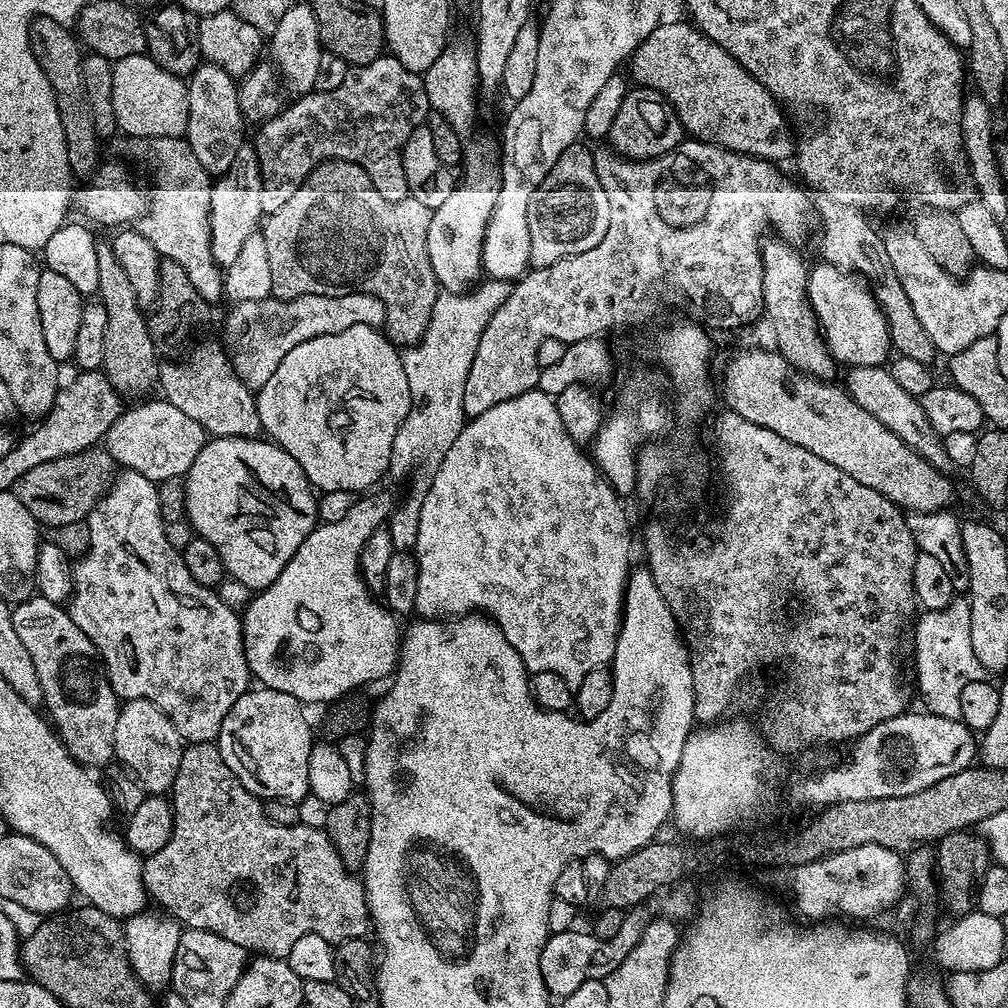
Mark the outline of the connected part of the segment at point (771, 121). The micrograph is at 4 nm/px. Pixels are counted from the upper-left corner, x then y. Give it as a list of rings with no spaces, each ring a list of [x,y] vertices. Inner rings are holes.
[[[676,20],[673,24],[662,22],[648,37],[637,46],[630,57],[632,64],[631,79],[641,88],[652,88],[668,100],[689,137],[717,144],[730,152],[739,152],[742,156],[754,156],[758,159],[781,162],[793,155],[794,140],[788,129],[788,120],[784,117],[785,109],[779,100],[758,82],[747,70],[722,46],[705,36],[691,23]]]

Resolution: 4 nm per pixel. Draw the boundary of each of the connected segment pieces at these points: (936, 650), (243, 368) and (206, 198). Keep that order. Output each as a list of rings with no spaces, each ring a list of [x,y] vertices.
[[[953,598],[950,606],[934,612],[921,611],[916,624],[916,684],[920,687],[920,696],[924,699],[923,707],[935,716],[959,720],[959,695],[970,682],[985,679],[986,673],[982,662],[974,658],[974,646],[970,646],[970,606],[967,599]]]
[[[365,292],[341,296],[306,294],[293,300],[269,298],[259,301],[258,308],[264,312],[276,312],[276,316],[263,320],[252,313],[252,304],[233,307],[228,316],[228,344],[232,347],[230,363],[244,385],[253,390],[266,386],[266,382],[270,382],[270,374],[278,370],[278,362],[282,362],[282,358],[286,358],[286,354],[301,342],[326,334],[342,334],[342,330],[350,330],[350,326],[370,326],[380,330],[386,318],[382,302]]]
[[[142,136],[128,138],[123,141],[124,148],[140,164],[148,164],[148,172],[156,179],[156,189],[150,192],[150,207],[148,213],[138,222],[138,230],[142,238],[147,238],[150,246],[165,260],[178,262],[182,270],[194,282],[194,290],[202,294],[209,302],[216,302],[224,296],[224,277],[221,265],[212,259],[210,246],[210,226],[208,225],[208,211],[210,210],[210,194],[212,193],[213,177],[194,158],[194,150],[190,150],[187,139],[179,136]]]

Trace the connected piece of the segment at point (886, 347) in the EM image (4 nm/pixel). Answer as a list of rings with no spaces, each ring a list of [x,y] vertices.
[[[820,262],[817,265],[808,274],[808,300],[832,359],[839,365],[854,368],[883,365],[889,359],[888,352],[893,351],[892,339],[871,287],[861,277],[842,272],[833,264]]]

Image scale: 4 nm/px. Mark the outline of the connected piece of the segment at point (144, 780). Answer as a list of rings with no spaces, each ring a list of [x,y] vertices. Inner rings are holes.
[[[126,700],[121,703],[118,726],[114,726],[115,759],[129,768],[124,767],[145,793],[164,794],[171,789],[185,747],[174,722],[170,722],[170,718],[161,708],[154,706],[154,702]]]

